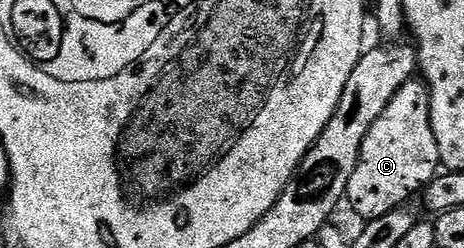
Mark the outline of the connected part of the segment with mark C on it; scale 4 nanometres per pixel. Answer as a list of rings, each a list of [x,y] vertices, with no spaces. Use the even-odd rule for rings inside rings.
[[[412,80],[389,100],[389,108],[385,108],[385,112],[377,116],[377,124],[369,128],[369,136],[365,136],[365,144],[361,144],[357,168],[353,168],[353,180],[349,180],[346,201],[351,202],[356,216],[362,220],[385,216],[390,210],[400,209],[406,198],[415,193],[416,197],[440,170],[431,123],[431,93],[426,82]]]

